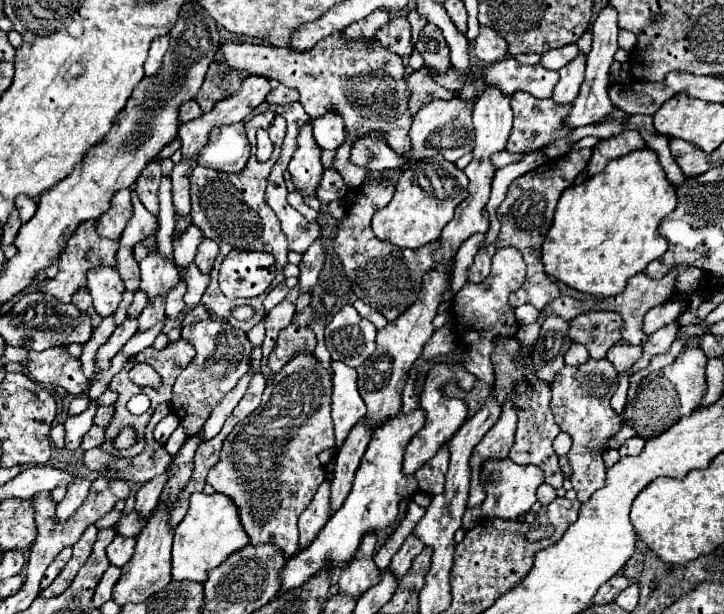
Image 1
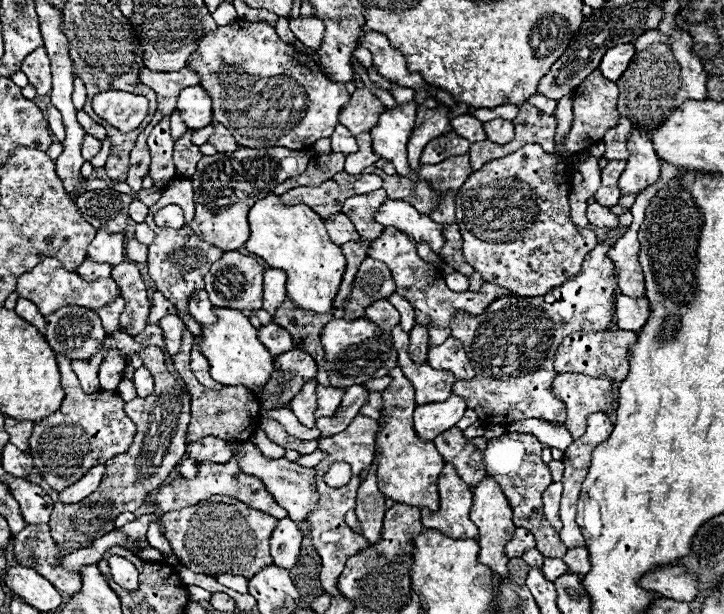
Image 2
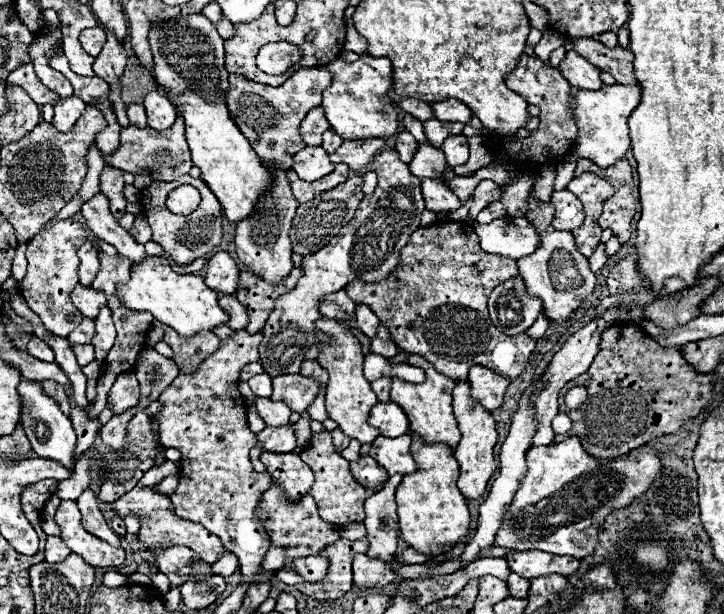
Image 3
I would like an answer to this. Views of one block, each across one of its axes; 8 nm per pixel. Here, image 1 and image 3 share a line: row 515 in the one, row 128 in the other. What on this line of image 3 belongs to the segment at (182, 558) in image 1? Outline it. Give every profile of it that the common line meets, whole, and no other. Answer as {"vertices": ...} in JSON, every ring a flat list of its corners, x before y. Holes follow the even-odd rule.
{"vertices":[[196,14,154,26,150,32,150,50,154,56,154,78,168,90,168,98,186,120,186,138,192,150,194,166,202,170,202,180,220,200,226,218,234,224,246,220,254,212,258,198,270,192,272,174,260,162,260,156,252,150,248,138,236,128,224,104,224,92,228,90,228,78,226,78,228,72,224,68,224,40,218,36,216,28,204,14]]}

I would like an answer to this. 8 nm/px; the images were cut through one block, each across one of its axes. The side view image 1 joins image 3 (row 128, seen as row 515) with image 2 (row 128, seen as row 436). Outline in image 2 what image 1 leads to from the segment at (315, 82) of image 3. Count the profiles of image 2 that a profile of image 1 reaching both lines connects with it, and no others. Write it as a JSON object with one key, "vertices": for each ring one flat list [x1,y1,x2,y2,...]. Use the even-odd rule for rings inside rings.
{"vertices":[[264,22,218,26,204,36,186,68,200,76,200,86,212,98,214,120,230,130,240,148,310,148,316,140,332,136,340,108,350,100,344,84,332,84,312,58,284,44],[262,78,266,78,266,96,254,96,252,88]]}

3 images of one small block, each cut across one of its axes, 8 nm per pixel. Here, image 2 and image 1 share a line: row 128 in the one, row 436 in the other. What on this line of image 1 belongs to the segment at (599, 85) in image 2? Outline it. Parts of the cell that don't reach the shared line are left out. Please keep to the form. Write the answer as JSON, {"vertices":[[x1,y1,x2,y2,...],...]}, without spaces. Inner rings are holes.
{"vertices":[[590,358,582,366,564,366,554,382,552,382,552,400,550,408,556,424,562,432,570,434,572,447,568,452,568,460,572,466,572,486,578,494,580,502,586,502,600,486,604,486,606,468,602,462,604,450,608,450,608,438,618,432,620,416,612,412,610,398,618,388,618,374,608,364,608,360]]}

